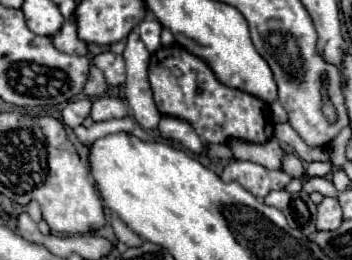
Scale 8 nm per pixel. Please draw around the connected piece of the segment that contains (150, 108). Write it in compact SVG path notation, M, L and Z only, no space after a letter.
M132 32L128 36L126 50L124 50L126 72L128 72L124 96L132 110L134 120L146 130L156 130L162 116L160 116L160 112L152 100L152 92L150 92L148 58L150 58L150 54L148 54L144 42L140 40L138 32Z

